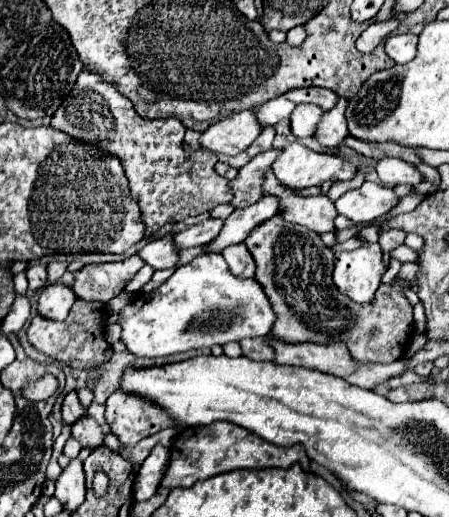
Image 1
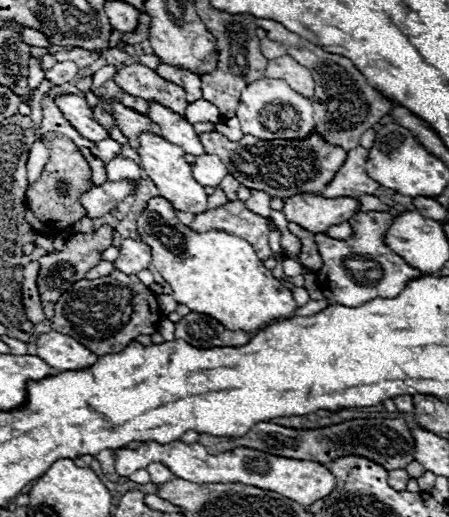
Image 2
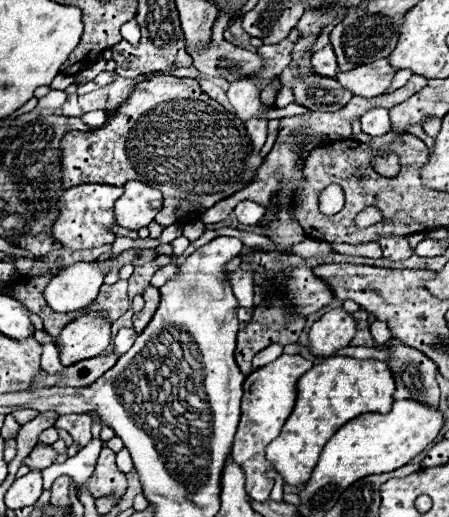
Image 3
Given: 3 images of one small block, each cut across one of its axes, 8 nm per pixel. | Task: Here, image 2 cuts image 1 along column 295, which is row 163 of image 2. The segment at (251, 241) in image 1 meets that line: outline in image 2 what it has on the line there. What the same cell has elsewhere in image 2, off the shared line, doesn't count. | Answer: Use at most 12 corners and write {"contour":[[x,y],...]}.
{"contour":[[202,132],[240,184],[290,198],[320,192],[346,160],[322,136],[230,142]]}

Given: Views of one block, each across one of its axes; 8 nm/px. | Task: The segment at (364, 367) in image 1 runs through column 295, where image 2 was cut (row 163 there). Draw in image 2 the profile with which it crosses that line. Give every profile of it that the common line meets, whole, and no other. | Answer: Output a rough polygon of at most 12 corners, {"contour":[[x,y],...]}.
{"contour":[[368,150],[348,154],[324,198],[374,194],[378,184],[364,170]]}

